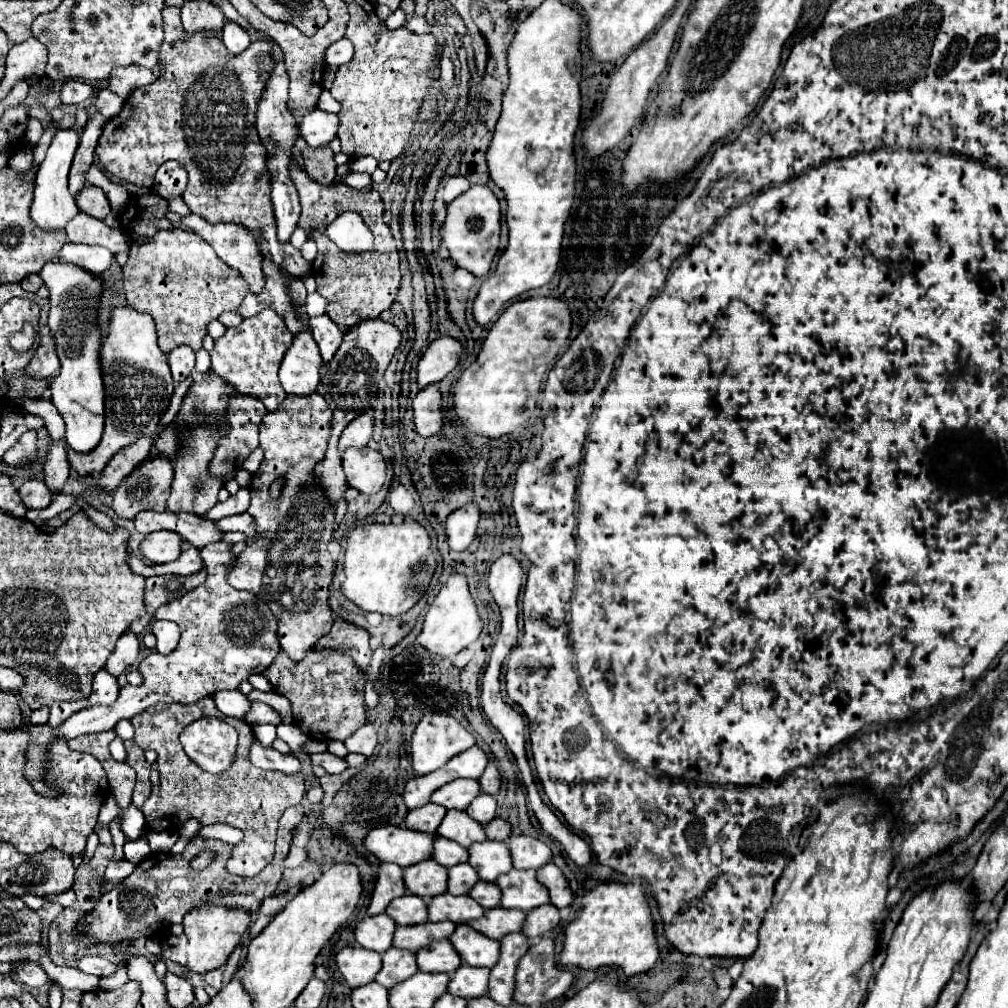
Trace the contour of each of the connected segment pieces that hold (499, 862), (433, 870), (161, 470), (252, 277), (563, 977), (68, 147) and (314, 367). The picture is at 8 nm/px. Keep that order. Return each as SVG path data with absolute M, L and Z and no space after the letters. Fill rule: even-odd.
M485 840L475 846L469 846L467 852L469 852L469 864L477 870L479 878L485 882L495 882L499 874L505 874L513 868L511 854L505 842Z
M429 858L403 868L403 882L407 892L429 900L437 894L447 892L447 868L439 866Z
M151 454L127 478L121 480L113 494L113 510L121 518L133 518L141 510L163 512L173 480L173 464L165 454ZM139 478L149 482L149 490L139 490Z
M167 212L167 220L169 220L171 224L175 224L175 228L187 228L187 230L199 234L205 242L209 242L221 260L225 260L229 266L237 268L237 270L243 274L243 278L247 280L251 292L263 290L265 278L263 278L263 270L261 270L259 244L255 242L253 234L247 234L247 230L243 230L243 226L225 224L225 222L221 222L221 224L209 224L207 220L203 220L201 216L193 214L193 212L187 214L187 216L179 216L179 214L175 214L175 212Z
M541 938L539 944L531 946L527 954L519 960L517 964L517 974L515 974L515 992L513 1000L523 1006L533 1006L533 1004L545 1004L551 1002L559 996L565 994L565 990L571 986L573 974L559 968L555 964L555 944L553 938Z
M57 124L55 136L53 136L51 146L47 150L47 156L37 170L35 200L33 200L33 206L31 206L31 218L43 228L65 228L65 224L79 212L79 208L75 206L73 194L67 190L67 174L69 174L77 144L79 144L79 134L71 128L61 128Z
M305 330L295 334L291 346L287 348L279 368L279 380L287 394L311 394L317 390L319 384L319 368L319 346L313 340L313 334Z

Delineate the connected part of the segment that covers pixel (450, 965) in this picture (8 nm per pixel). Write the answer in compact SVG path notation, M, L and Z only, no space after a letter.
M447 940L431 942L429 946L421 948L415 956L417 956L417 968L421 972L453 974L461 966L459 954L455 954L455 950L451 950L451 942L447 942Z

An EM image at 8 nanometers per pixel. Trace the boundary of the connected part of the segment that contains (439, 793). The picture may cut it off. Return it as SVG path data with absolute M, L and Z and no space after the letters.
M457 778L455 782L447 782L447 786L441 786L435 790L431 796L433 804L439 804L443 808L457 808L465 810L469 802L473 802L481 794L479 782L477 780L467 780L467 778Z

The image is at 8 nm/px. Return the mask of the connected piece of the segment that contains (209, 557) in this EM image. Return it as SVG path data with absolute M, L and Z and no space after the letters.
M217 542L203 548L203 558L207 564L207 580L195 590L187 592L183 598L163 604L155 610L155 620L173 620L181 628L181 642L173 654L161 658L161 654L149 654L141 660L139 672L145 678L143 686L125 686L119 692L119 698L111 706L87 706L81 712L67 718L61 726L53 728L49 724L35 726L23 724L21 730L31 734L27 748L27 764L23 768L25 778L31 788L45 798L55 798L63 794L63 788L49 786L45 780L45 762L49 760L47 748L51 740L71 740L83 734L97 734L113 730L115 724L123 718L133 718L143 712L147 706L159 702L179 702L195 704L197 700L211 696L219 690L235 690L243 680L253 674L263 674L273 658L279 654L279 642L275 638L275 616L271 614L265 602L259 602L253 594L245 590L235 590L227 582L227 566L235 560L229 552L233 544Z

